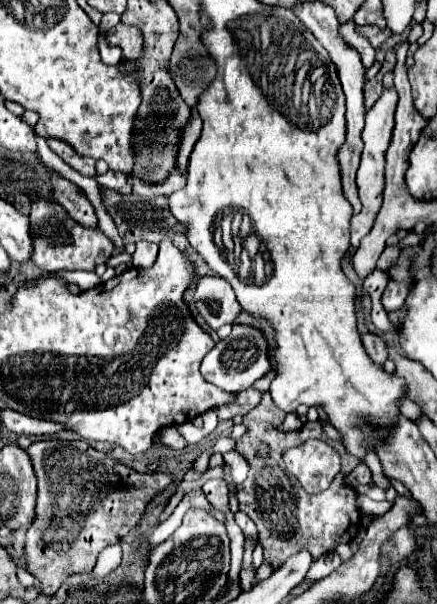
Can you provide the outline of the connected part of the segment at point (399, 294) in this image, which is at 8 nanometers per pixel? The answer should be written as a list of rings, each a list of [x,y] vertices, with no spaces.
[[[389,279],[389,283],[387,283],[387,287],[385,287],[385,293],[383,293],[383,307],[387,309],[387,311],[395,311],[395,309],[399,309],[403,303],[405,303],[405,299],[407,299],[407,295],[409,295],[409,289],[411,289],[411,283],[409,281],[399,281],[399,279]]]

